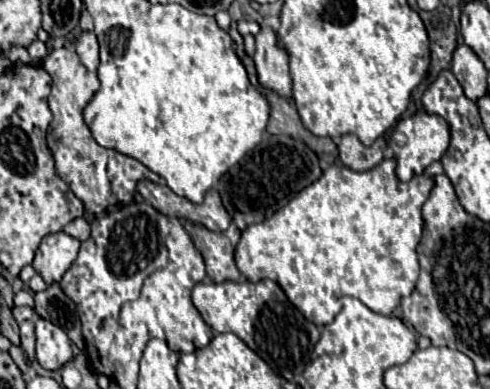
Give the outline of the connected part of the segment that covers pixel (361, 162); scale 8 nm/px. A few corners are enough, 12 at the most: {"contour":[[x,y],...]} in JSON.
{"contour":[[343,135],[337,149],[343,165],[369,171],[383,159],[383,137],[367,147]]}

